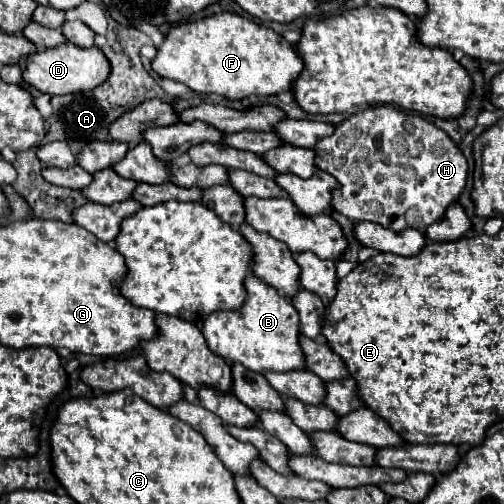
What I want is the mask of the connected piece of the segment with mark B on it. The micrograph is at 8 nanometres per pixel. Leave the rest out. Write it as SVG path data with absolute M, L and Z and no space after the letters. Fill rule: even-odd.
M251 273L243 283L247 297L241 309L211 313L203 321L203 335L209 349L229 363L237 361L257 373L305 369L305 357L299 347L299 315L291 301Z

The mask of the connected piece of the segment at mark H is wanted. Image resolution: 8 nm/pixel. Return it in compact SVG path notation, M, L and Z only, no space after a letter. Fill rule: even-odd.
M375 105L353 113L343 123L335 125L333 135L319 139L313 151L317 169L327 171L339 183L339 189L331 193L333 211L345 215L353 223L371 221L383 225L385 229L389 227L391 231L425 231L431 223L443 217L447 205L451 205L461 195L467 183L467 159L447 137L447 133L423 117L393 105Z

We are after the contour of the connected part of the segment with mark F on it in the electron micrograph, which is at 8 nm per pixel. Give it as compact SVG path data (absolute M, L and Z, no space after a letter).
M217 13L199 21L171 27L165 33L163 45L157 47L157 55L151 61L151 67L157 75L179 81L187 85L189 89L193 89L195 93L217 93L227 99L243 99L249 95L269 97L279 91L289 91L293 79L303 69L303 61L293 49L293 45L287 43L273 29L257 25L255 21L235 15L235 13Z

